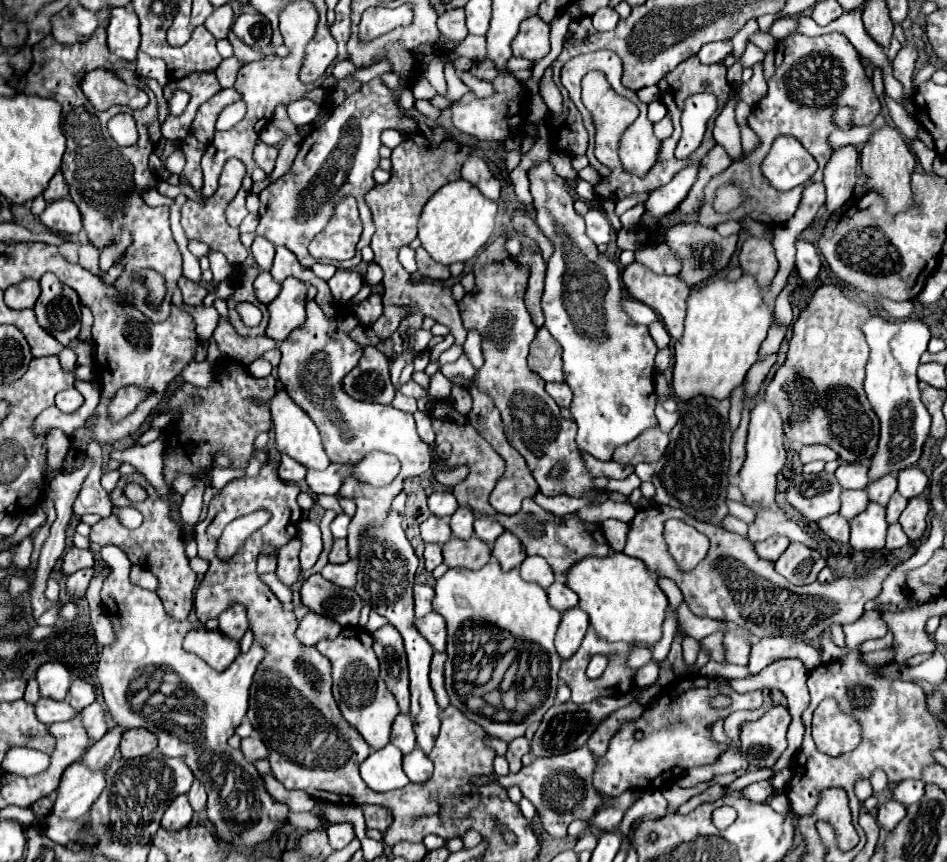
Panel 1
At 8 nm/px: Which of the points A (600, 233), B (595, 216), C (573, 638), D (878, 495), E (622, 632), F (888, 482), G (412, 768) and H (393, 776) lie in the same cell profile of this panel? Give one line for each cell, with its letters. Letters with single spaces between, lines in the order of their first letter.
A B
C
D F
E
G
H

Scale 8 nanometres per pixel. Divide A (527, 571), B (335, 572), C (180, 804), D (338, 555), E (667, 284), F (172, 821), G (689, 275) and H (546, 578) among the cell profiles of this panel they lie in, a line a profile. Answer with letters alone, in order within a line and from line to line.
A H
B
C F
D
E
G

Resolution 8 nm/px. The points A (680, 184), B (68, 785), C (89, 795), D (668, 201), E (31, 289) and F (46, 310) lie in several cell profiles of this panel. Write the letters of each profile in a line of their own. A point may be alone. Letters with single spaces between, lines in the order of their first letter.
A D
B C
E
F

